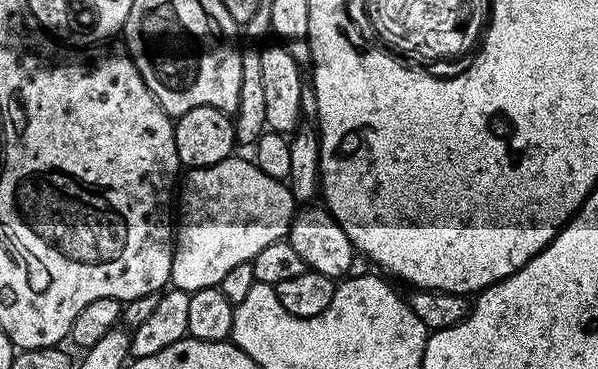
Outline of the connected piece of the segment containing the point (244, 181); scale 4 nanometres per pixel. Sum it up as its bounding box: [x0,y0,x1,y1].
[171,156,295,292]

